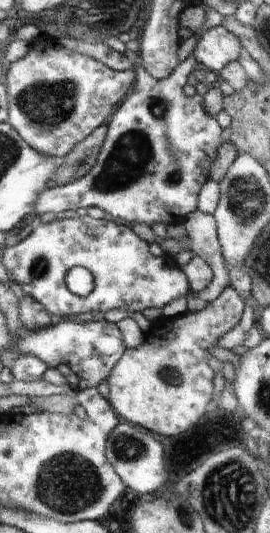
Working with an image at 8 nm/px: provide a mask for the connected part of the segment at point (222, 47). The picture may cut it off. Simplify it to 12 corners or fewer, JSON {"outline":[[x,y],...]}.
{"outline":[[222,24],[205,30],[192,54],[219,73],[238,60],[240,39]]}

